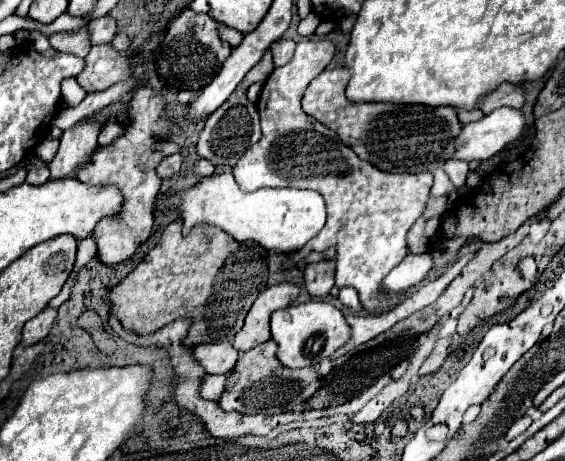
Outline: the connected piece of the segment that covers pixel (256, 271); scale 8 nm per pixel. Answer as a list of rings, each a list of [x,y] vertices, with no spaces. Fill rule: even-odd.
[[[182,218],[170,222],[160,242],[146,254],[146,258],[130,272],[118,286],[110,290],[110,304],[116,318],[122,322],[126,330],[138,334],[150,334],[164,324],[180,318],[192,316],[194,324],[184,338],[186,346],[196,346],[204,342],[232,342],[236,332],[242,328],[242,322],[258,298],[258,294],[266,288],[268,280],[268,264],[266,250],[256,242],[236,242],[232,236],[218,228],[192,228],[188,236],[182,236]]]

